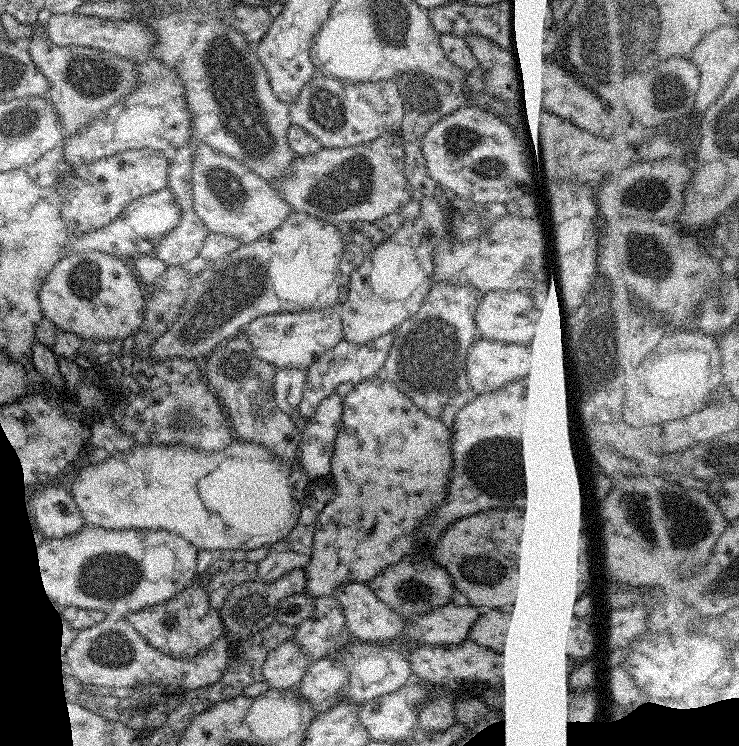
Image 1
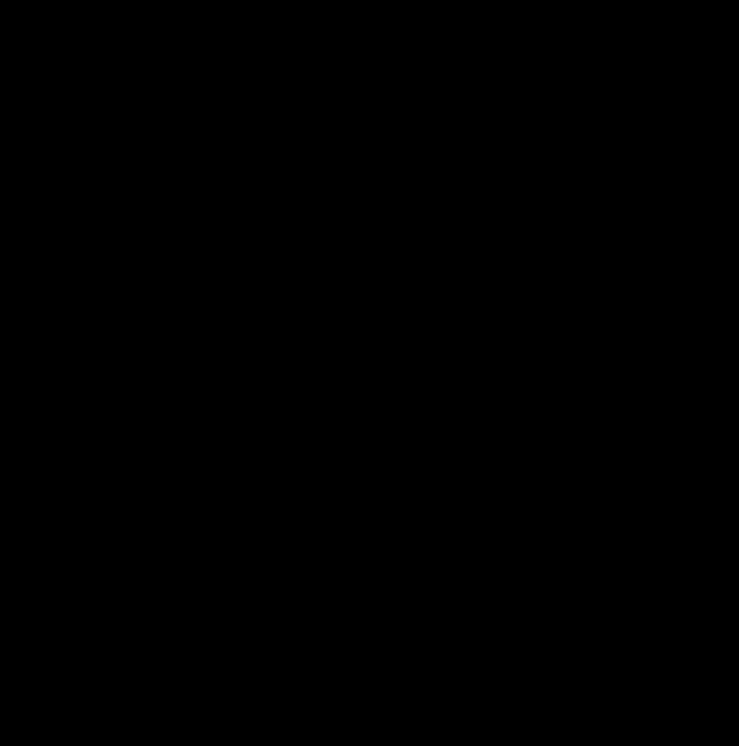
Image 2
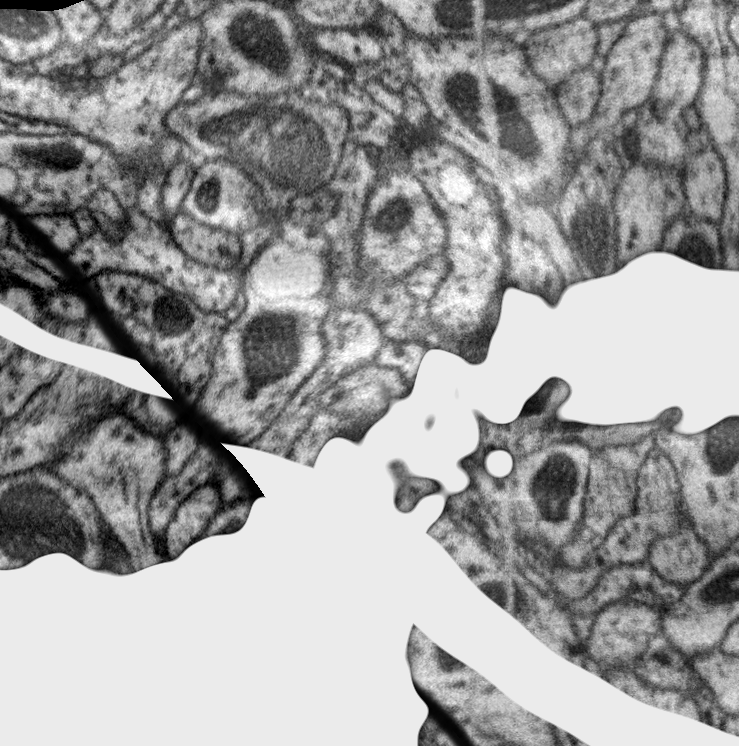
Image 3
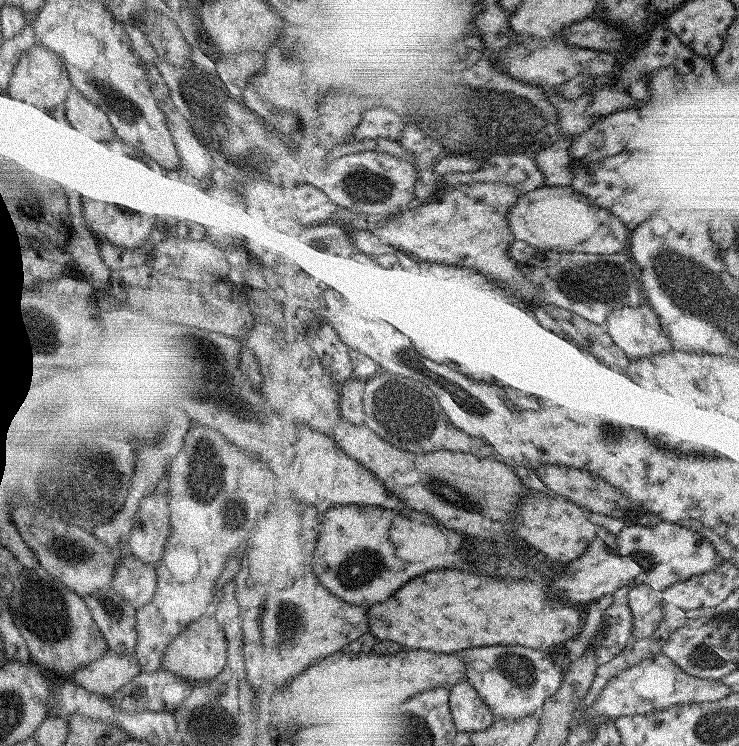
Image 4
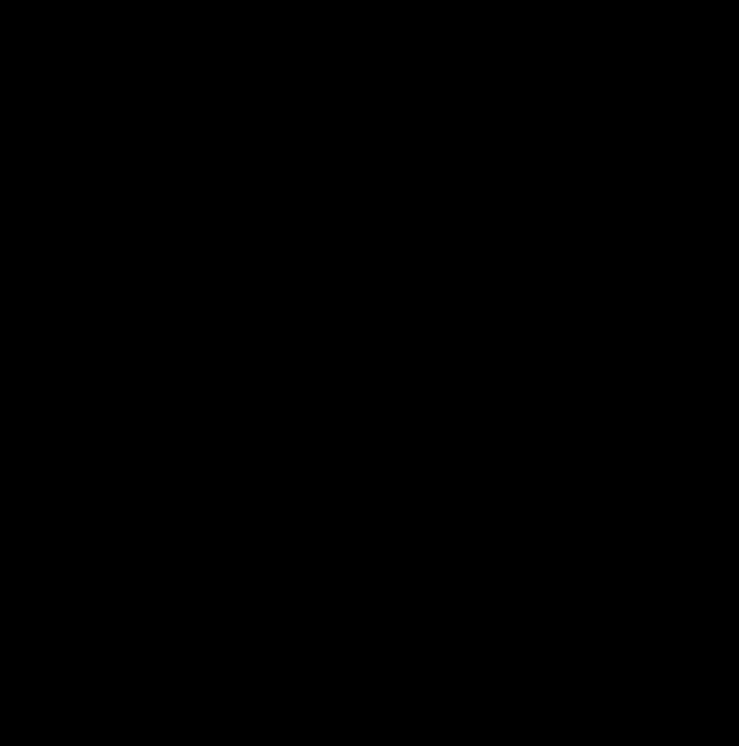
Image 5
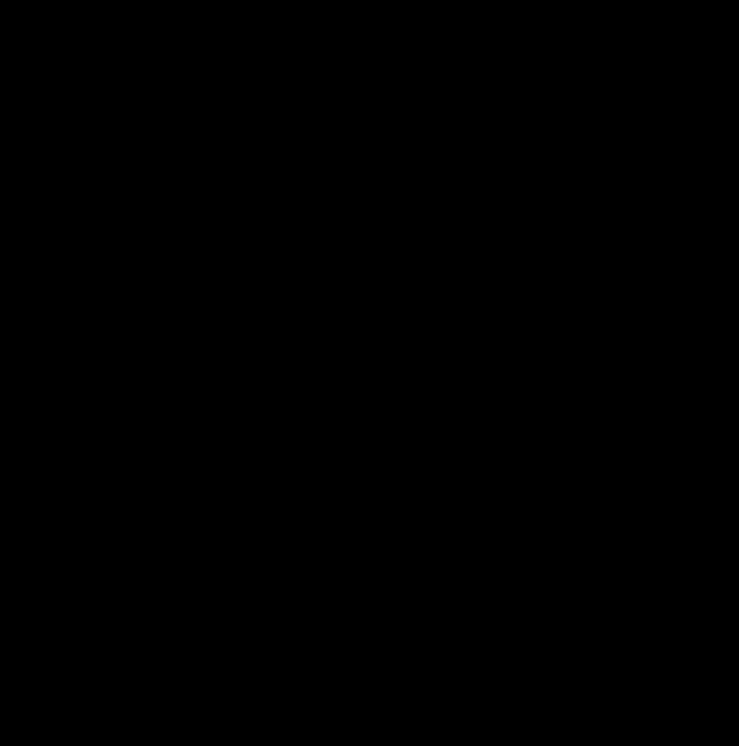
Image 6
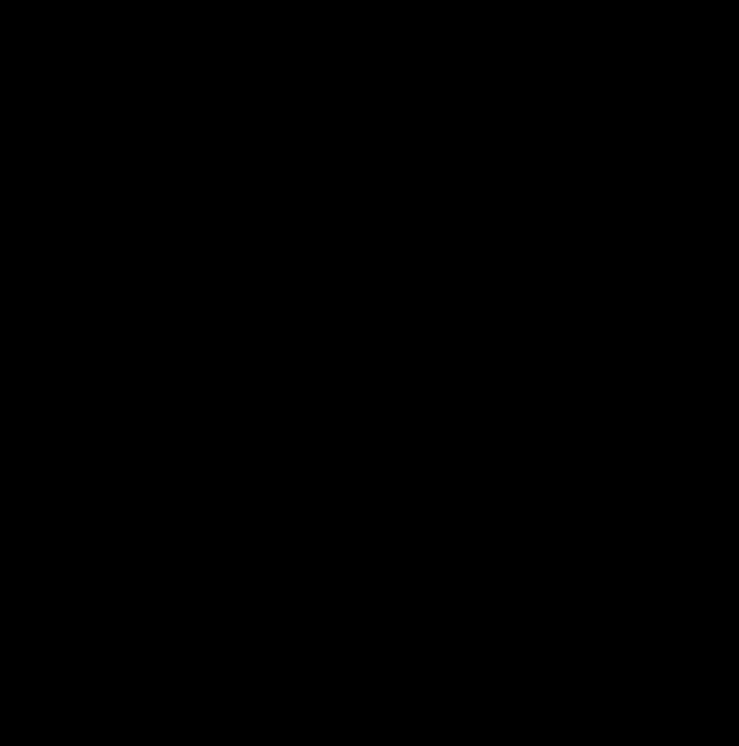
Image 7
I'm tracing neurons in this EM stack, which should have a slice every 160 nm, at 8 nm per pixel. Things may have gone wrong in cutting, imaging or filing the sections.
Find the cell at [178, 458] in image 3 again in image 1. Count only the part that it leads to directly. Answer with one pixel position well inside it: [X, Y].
[289, 385]

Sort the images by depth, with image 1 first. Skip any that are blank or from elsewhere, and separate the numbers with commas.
1, 3, 4

